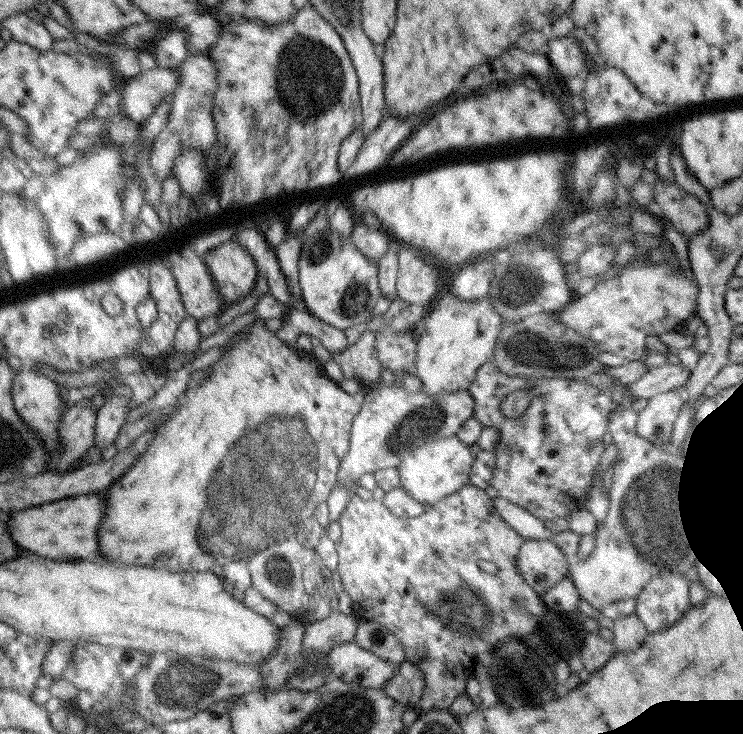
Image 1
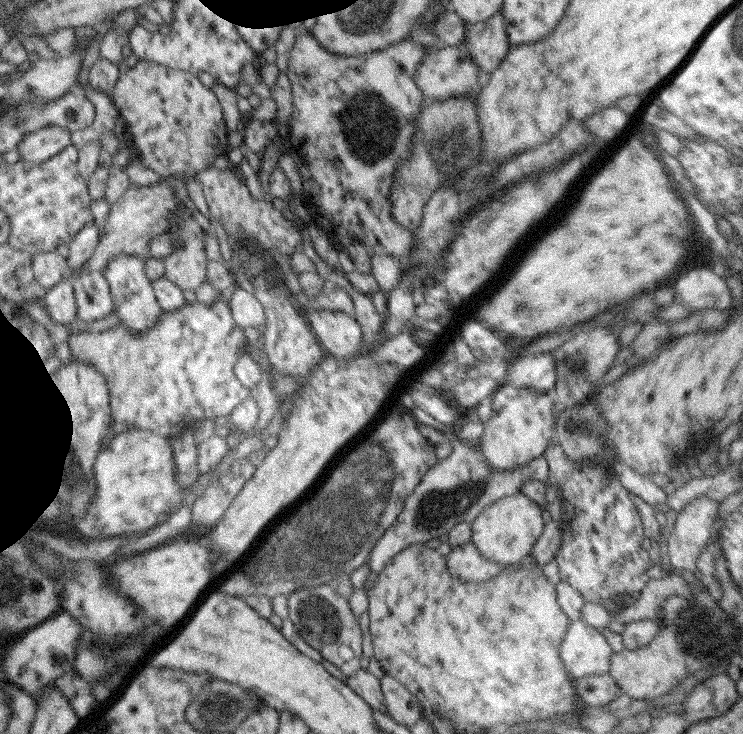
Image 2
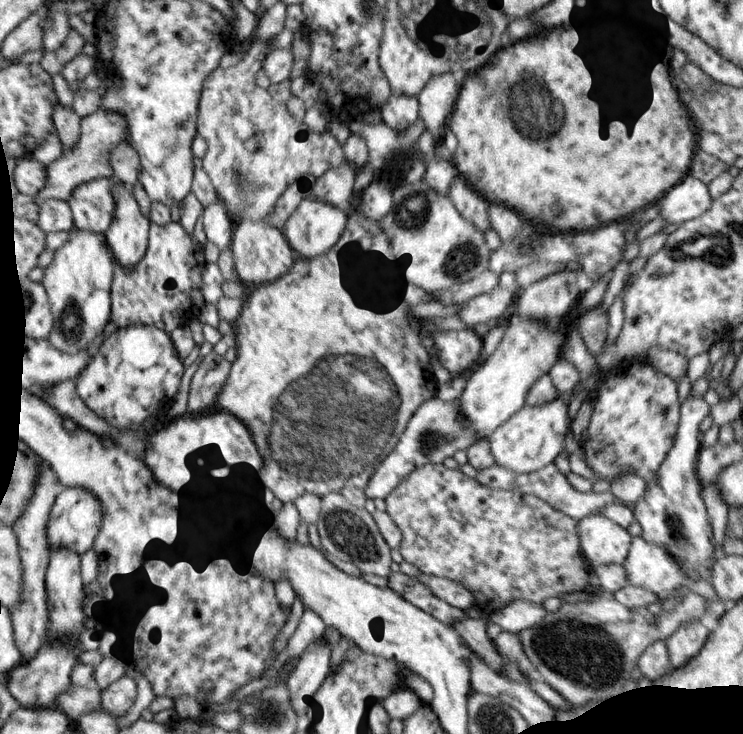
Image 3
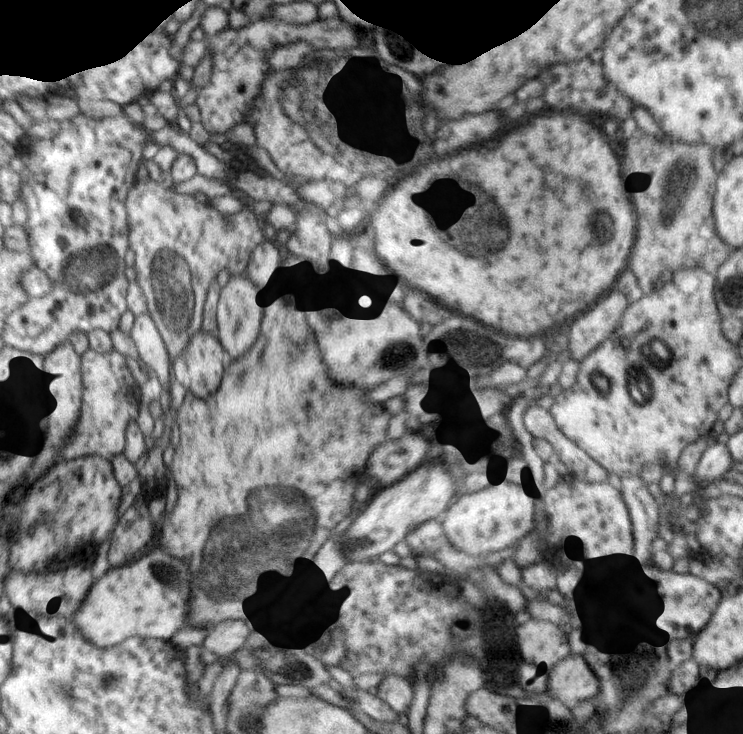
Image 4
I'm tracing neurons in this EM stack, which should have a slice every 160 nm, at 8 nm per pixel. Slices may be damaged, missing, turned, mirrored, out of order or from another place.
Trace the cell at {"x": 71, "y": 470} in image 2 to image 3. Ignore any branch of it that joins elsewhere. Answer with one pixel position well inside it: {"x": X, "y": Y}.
{"x": 81, "y": 283}

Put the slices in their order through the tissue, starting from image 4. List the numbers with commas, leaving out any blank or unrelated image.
4, 3, 2, 1

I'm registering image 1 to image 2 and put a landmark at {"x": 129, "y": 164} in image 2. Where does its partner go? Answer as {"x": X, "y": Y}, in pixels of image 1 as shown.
{"x": 7, "y": 162}

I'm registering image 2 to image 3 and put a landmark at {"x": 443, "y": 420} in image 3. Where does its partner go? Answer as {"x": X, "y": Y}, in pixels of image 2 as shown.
{"x": 438, "y": 486}

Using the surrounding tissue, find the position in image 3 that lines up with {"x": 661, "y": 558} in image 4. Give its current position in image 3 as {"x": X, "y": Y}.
{"x": 704, "y": 436}

